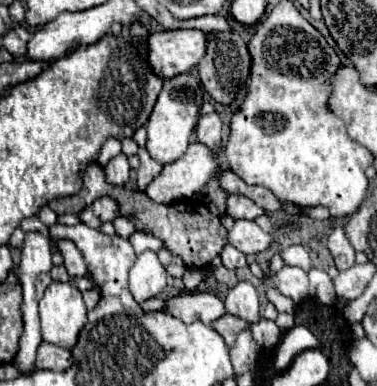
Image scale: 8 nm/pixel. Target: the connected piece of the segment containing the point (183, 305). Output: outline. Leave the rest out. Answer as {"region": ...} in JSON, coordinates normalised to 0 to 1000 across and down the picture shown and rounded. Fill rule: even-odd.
{"region":[[[491,756],[459,767],[448,772],[448,798],[438,808],[464,813],[485,834],[533,829],[544,839],[560,839],[565,829],[602,813],[592,777],[560,756],[523,756],[523,762]]]}

